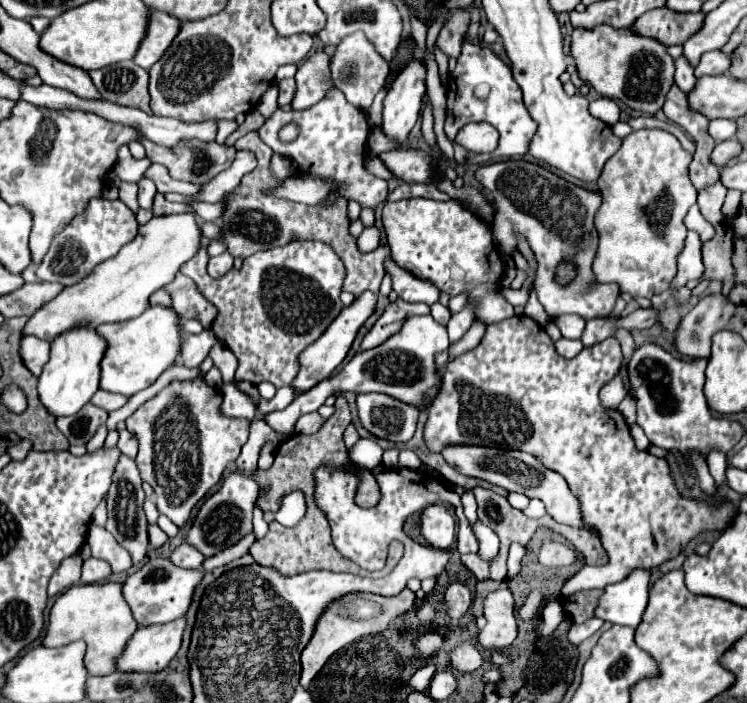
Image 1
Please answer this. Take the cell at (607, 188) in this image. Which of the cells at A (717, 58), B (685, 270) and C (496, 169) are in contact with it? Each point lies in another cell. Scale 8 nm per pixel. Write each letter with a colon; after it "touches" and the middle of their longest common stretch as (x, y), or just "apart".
A: apart
B: touches (677, 258)
C: touches (597, 247)

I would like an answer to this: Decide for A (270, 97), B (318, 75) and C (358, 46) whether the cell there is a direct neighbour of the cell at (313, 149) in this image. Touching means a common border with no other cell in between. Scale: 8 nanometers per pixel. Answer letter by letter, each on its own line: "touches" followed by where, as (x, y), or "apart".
A: touches (272, 113)
B: touches (314, 104)
C: touches (348, 100)

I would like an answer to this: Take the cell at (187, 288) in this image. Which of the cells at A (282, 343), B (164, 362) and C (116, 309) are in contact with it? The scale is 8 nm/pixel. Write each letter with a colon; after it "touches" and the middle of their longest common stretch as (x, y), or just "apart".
A: touches (202, 295)
B: touches (177, 312)
C: touches (171, 281)

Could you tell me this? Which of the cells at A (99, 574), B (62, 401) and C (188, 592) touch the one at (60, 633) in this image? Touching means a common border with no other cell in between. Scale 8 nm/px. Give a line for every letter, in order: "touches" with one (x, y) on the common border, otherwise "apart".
A: touches (94, 582)
B: apart
C: touches (129, 606)

